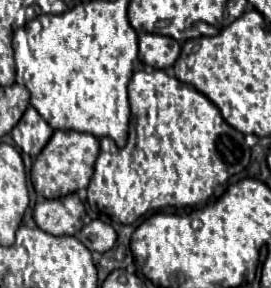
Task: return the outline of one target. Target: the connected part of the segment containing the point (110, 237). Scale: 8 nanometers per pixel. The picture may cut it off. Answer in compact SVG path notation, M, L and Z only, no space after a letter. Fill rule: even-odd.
M93 220L91 224L83 226L81 234L79 234L81 242L91 250L91 252L107 252L113 248L117 236L111 224L105 224L101 220Z

